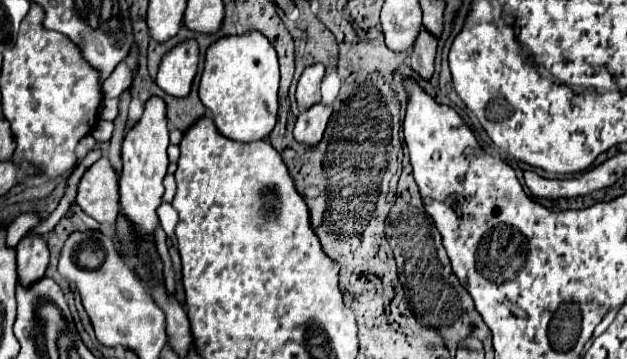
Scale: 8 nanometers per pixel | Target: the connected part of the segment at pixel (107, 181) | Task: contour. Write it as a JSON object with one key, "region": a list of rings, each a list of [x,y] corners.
{"region":[[[105,156],[89,166],[81,176],[75,202],[87,216],[95,218],[97,222],[115,222],[119,214],[117,174]]]}

